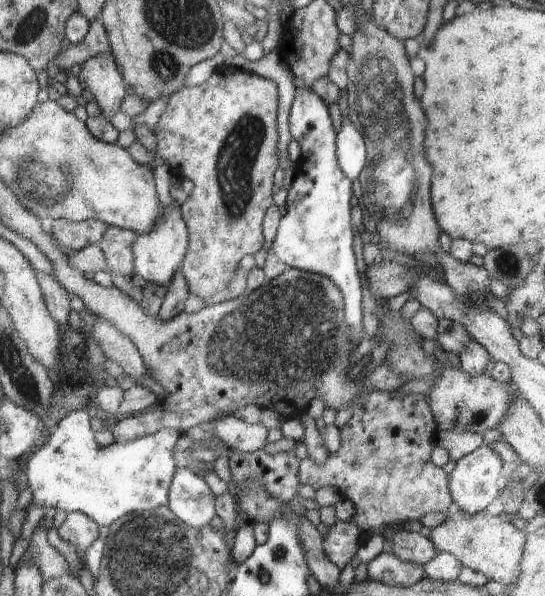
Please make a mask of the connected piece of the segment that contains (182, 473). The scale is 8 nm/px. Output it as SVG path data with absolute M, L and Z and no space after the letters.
M176 467L167 495L170 510L188 526L196 529L207 527L217 516L216 496L204 478L186 467Z

